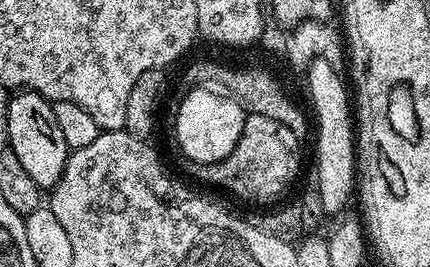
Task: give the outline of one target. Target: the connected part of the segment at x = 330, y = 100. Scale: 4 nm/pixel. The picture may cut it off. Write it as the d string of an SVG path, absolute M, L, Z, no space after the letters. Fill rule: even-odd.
M320 59L313 61L313 63L309 65L308 70L306 72L306 78L308 78L308 95L310 98L312 98L312 111L314 114L316 114L316 123L314 119L314 131L316 127L316 191L318 194L320 194L321 209L324 210L326 214L332 215L331 217L339 216L341 212L343 212L345 208L347 208L344 206L347 205L348 198L350 198L351 195L353 198L354 188L357 186L358 183L358 139L357 136L354 134L354 107L353 104L350 102L349 84L346 82L346 79L346 84L344 84L344 79L342 75L343 74L341 74L339 70L336 70L326 61Z

